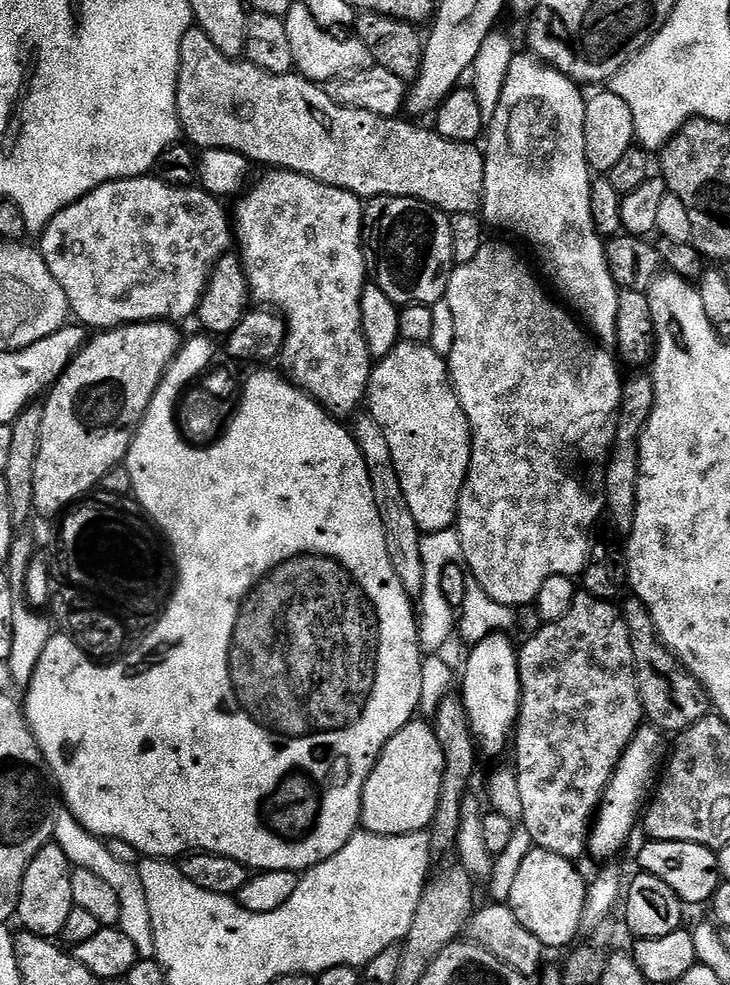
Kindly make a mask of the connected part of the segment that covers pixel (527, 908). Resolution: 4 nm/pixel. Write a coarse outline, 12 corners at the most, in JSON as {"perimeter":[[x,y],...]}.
{"perimeter":[[533,846],[507,905],[545,949],[577,939],[588,884]]}

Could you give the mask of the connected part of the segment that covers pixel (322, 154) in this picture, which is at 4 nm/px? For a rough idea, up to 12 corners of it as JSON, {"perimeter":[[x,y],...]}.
{"perimeter":[[182,34],[181,133],[476,212],[484,154]]}

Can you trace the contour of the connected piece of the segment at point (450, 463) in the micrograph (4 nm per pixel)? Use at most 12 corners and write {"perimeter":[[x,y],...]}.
{"perimeter":[[397,344],[366,412],[421,533],[453,527],[472,432],[447,359]]}

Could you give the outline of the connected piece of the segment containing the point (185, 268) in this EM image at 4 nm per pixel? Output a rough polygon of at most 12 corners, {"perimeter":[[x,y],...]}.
{"perimeter":[[111,180],[38,251],[85,329],[195,317],[234,224],[199,186]]}

